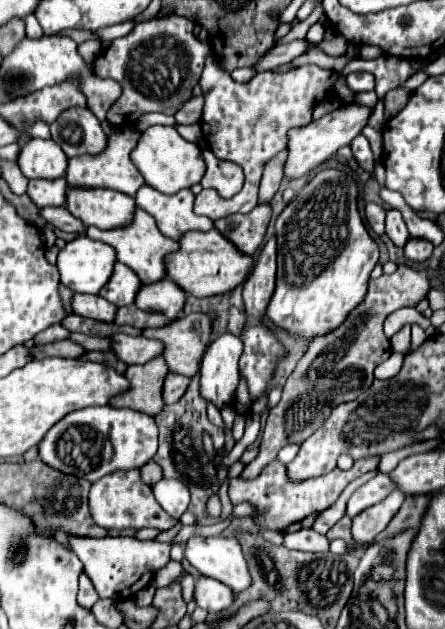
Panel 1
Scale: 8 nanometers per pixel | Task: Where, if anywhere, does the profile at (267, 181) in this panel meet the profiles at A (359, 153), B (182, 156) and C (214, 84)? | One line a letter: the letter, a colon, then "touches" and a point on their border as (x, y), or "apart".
A: apart
B: apart
C: touches (262, 173)

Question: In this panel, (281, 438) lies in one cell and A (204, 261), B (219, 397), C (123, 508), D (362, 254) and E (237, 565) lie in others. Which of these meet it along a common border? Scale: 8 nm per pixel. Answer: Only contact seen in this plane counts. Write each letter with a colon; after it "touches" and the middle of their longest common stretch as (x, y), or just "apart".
A: apart
B: apart
C: apart
D: touches (347, 315)
E: apart

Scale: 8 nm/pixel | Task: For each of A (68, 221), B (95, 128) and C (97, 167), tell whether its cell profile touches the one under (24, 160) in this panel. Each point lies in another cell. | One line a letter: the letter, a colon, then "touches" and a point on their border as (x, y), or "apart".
A: apart
B: touches (60, 147)
C: touches (66, 166)

